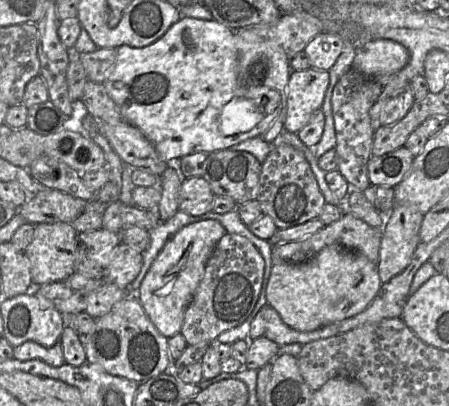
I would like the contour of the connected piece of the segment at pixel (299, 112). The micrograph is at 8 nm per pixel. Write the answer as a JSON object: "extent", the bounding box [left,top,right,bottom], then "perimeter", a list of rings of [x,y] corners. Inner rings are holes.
{"extent":[284,68,330,133],"perimeter":[[[309,68],[302,71],[292,70],[287,85],[287,111],[284,130],[298,133],[310,120],[312,114],[319,110],[323,103],[330,80],[328,71]]]}

